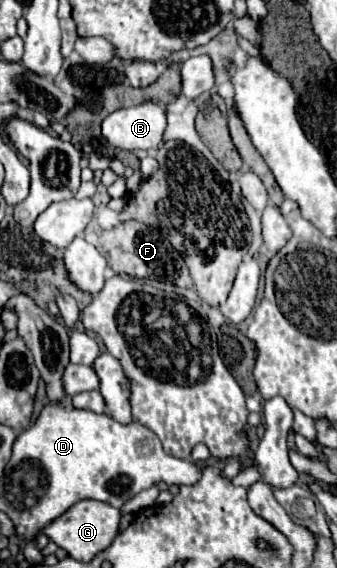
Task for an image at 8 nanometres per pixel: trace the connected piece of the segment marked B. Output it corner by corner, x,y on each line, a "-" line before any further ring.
144,102
132,108
120,108
102,122
102,136
108,144
136,152
154,150
162,142
166,128
166,108
154,102

